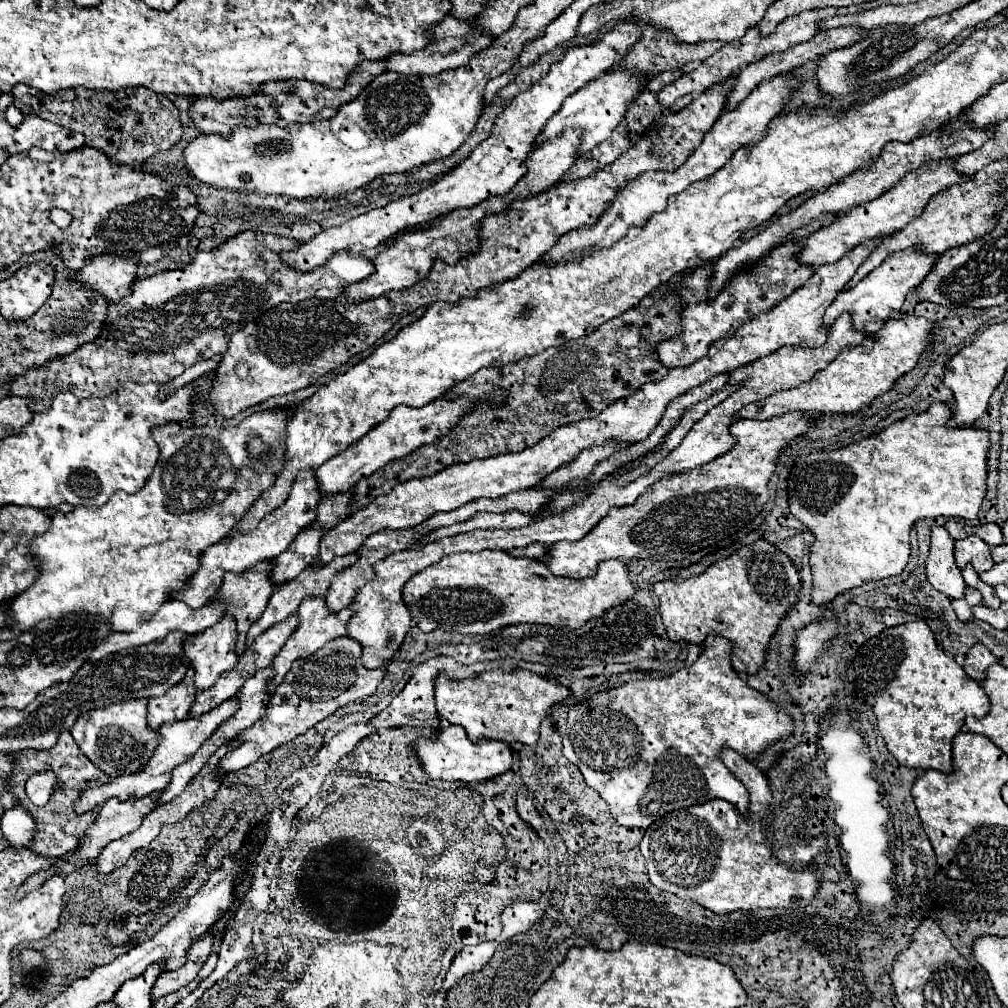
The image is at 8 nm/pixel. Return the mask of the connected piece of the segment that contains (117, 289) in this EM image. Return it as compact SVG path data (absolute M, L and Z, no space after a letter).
M102 254L86 262L86 266L78 272L78 282L104 294L108 300L118 302L132 292L136 268L138 260L134 258Z

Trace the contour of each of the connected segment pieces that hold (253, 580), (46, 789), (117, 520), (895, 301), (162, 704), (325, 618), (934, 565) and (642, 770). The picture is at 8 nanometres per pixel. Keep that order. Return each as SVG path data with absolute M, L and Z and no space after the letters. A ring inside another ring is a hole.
M262 560L260 564L256 564L254 568L242 572L242 574L226 572L222 588L214 598L214 600L230 602L226 606L226 612L238 620L238 628L242 632L242 636L240 636L242 652L246 650L248 628L264 612L264 608L274 592L272 564L274 564L274 560Z
M48 770L44 774L34 774L32 775L25 785L26 794L28 798L36 804L36 806L44 806L52 792L56 788L56 776Z
M284 408L262 410L230 428L184 428L180 424L158 428L154 432L154 438L162 454L154 468L154 474L140 492L114 492L114 496L102 506L76 506L68 514L57 511L52 516L50 530L32 540L32 554L42 562L42 570L36 582L10 602L10 628L26 632L34 628L38 620L58 618L74 612L108 618L112 630L130 632L142 620L152 618L160 604L170 598L170 594L186 588L186 582L198 570L202 552L226 538L244 518L248 508L260 498L260 494L274 484L284 464L282 460L286 448L288 414L290 412L284 412ZM254 436L260 436L268 446L268 458L250 460L246 444Z
M908 248L906 252L898 252L898 256L890 256L890 260L884 260L884 264L880 264L876 270L872 270L864 280L860 280L860 284L842 290L836 300L828 306L826 314L824 314L824 324L832 324L842 312L850 312L854 318L854 328L866 334L876 334L884 322L900 310L906 294L910 290L914 290L924 278L926 274L932 270L934 262L938 260L938 256L934 254L926 254L926 252L918 252L918 248Z
M190 668L186 678L160 698L150 698L148 702L148 724L150 728L160 728L164 722L176 722L190 718L190 708L196 698L194 670Z
M308 596L306 600L302 600L300 608L298 608L298 618L300 618L300 626L292 632L290 640L282 646L280 654L274 658L274 670L276 670L276 676L270 680L270 694L274 692L274 688L284 680L284 674L290 670L292 662L298 660L298 658L306 658L310 654L314 654L318 648L322 648L326 642L338 638L338 636L346 636L346 624L348 620L352 618L354 614L354 608L352 606L346 606L342 608L340 612L330 612L326 608L326 600L324 598L318 598L318 596Z
M934 526L930 534L930 554L926 560L928 582L950 598L964 596L964 580L954 562L954 538L944 526Z
M716 636L714 646L704 648L692 666L668 678L646 678L622 684L610 692L598 692L588 700L590 706L576 706L568 712L564 756L578 766L586 784L600 792L620 826L646 830L656 818L662 818L670 810L704 804L714 798L734 804L744 818L748 816L748 790L724 766L720 754L724 748L732 748L740 756L756 760L774 742L788 738L794 722L770 696L740 680L732 668L732 652L734 644Z

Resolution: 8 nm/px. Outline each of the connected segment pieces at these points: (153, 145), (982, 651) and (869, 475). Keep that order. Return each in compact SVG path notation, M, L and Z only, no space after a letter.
M18 84L12 88L12 96L14 106L24 114L40 116L68 130L82 132L88 146L102 148L118 164L142 164L156 152L170 150L182 138L178 108L166 96L150 92L148 88L126 88L126 106L116 92L86 88L68 88L56 94L46 94L36 88Z
M974 644L968 654L966 654L966 660L962 664L962 668L976 680L976 682L982 682L984 676L986 676L986 670L988 666L992 666L996 660L996 656L982 644Z
M932 402L926 412L910 414L876 436L834 452L814 452L798 458L788 478L788 498L790 512L816 536L810 554L814 604L826 604L864 582L900 574L910 558L910 530L916 520L938 516L974 520L978 516L986 496L990 434L976 426L952 428L948 426L950 416L952 412L944 402Z

